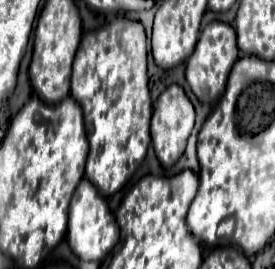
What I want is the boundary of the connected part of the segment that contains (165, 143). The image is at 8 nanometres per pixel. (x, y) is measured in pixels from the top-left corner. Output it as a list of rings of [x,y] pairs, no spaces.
[[[170,84],[156,100],[152,114],[152,146],[164,168],[170,168],[184,152],[194,128],[194,106],[178,84]]]

